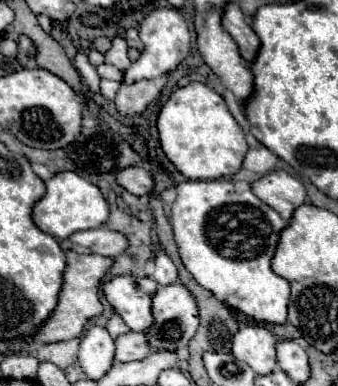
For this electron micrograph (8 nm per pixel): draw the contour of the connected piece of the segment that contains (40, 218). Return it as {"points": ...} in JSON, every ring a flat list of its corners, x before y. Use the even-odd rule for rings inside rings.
{"points":[[60,171,52,175,52,179,46,181,46,193,42,199,38,199,32,207,32,219,38,229,44,233,56,237,56,239,66,239,76,231,86,231,86,229,96,229,102,227,104,221,108,219,108,203,102,197,100,189,86,179,80,179,72,171]]}

